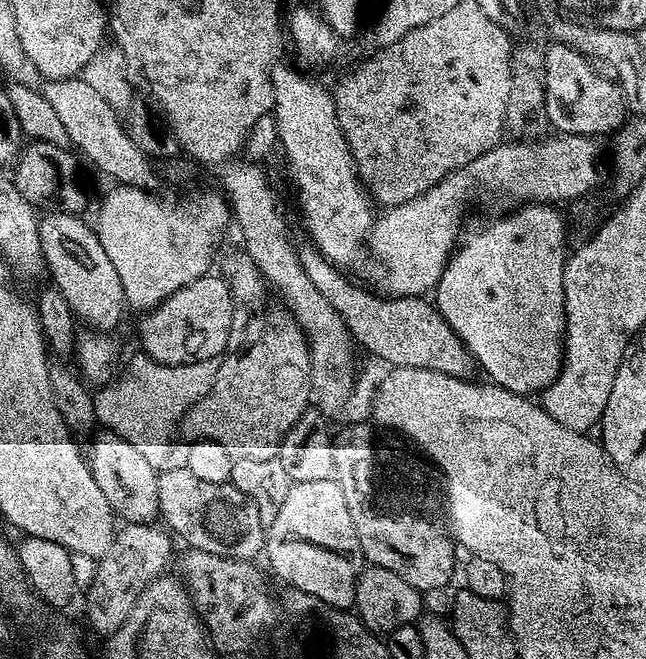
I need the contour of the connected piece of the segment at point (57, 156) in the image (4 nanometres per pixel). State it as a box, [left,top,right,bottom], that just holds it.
[10,140,88,213]

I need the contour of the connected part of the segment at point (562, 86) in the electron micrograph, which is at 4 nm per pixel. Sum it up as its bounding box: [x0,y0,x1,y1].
[545,43,626,138]

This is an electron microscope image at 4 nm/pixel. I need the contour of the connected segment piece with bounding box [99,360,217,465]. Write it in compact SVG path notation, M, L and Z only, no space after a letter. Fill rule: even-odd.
M153 360L151 364L144 364L144 372L132 372L132 380L122 384L117 379L119 388L112 386L112 392L105 392L100 397L100 415L108 416L108 422L103 426L107 431L116 433L121 440L130 442L134 450L142 454L154 465L159 465L160 460L168 456L168 443L172 440L172 431L177 431L182 417L201 396L208 393L212 387L212 378L216 375L217 365L210 360L203 360L200 364L160 364Z

